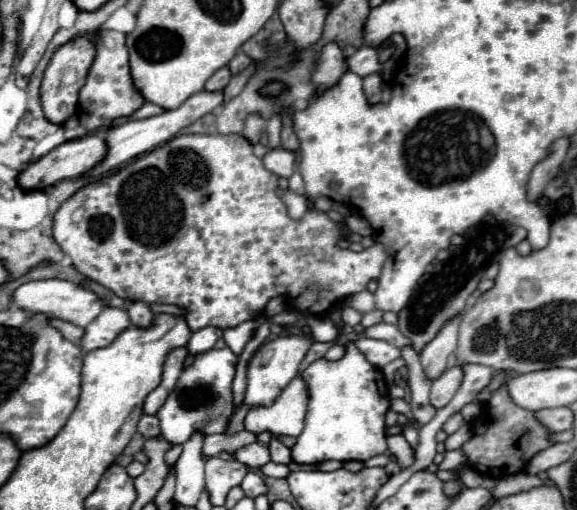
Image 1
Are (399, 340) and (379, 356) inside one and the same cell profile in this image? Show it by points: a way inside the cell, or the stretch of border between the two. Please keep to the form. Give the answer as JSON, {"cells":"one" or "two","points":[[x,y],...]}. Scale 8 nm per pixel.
{"cells":"two","points":[[366,336],[371,337],[372,339],[381,339],[382,341],[388,341],[388,343],[392,343],[392,345],[401,348]]}

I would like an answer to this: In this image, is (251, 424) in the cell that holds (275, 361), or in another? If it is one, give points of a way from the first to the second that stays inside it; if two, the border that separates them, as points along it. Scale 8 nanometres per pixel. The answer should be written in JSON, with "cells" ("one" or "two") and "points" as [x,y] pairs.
{"cells":"two","points":[[249,407],[273,404],[276,397],[288,386],[288,383],[294,377],[300,375]]}

